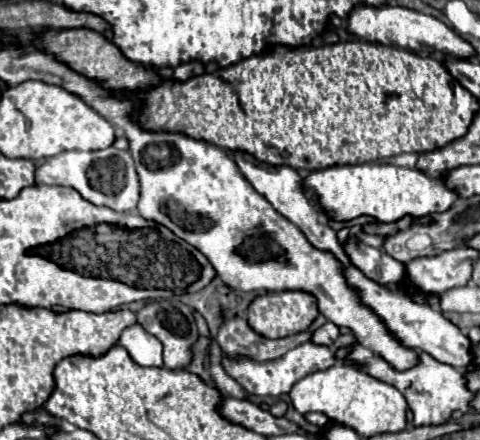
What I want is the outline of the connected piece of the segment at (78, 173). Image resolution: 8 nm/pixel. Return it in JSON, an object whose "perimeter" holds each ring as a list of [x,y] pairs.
{"perimeter":[[[114,146],[96,152],[62,152],[48,162],[38,164],[36,180],[40,184],[74,188],[84,200],[92,202],[94,206],[108,206],[116,212],[134,212],[140,194],[138,174],[134,170],[134,160],[130,152],[118,150]]]}

